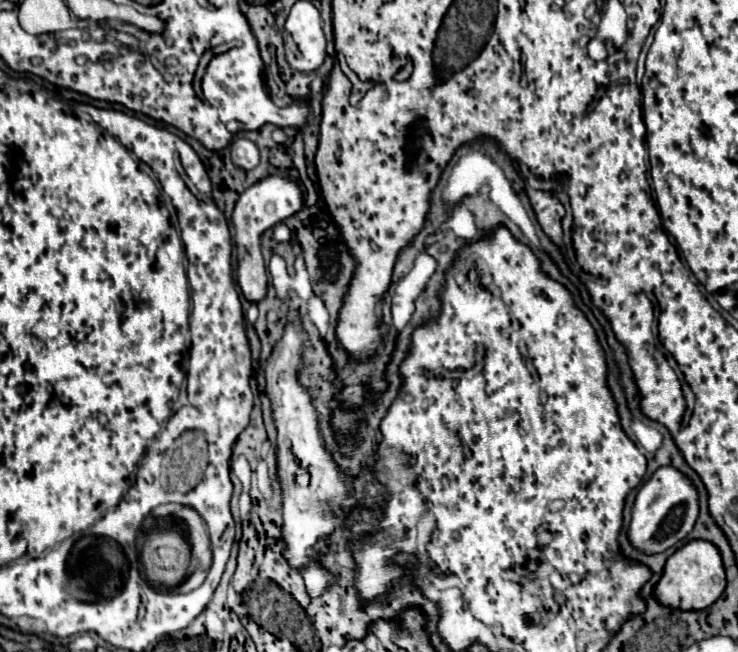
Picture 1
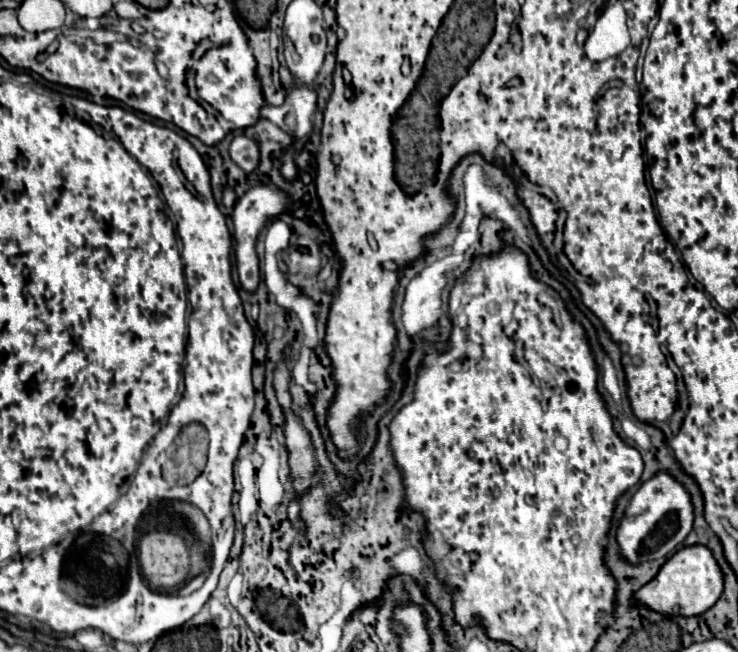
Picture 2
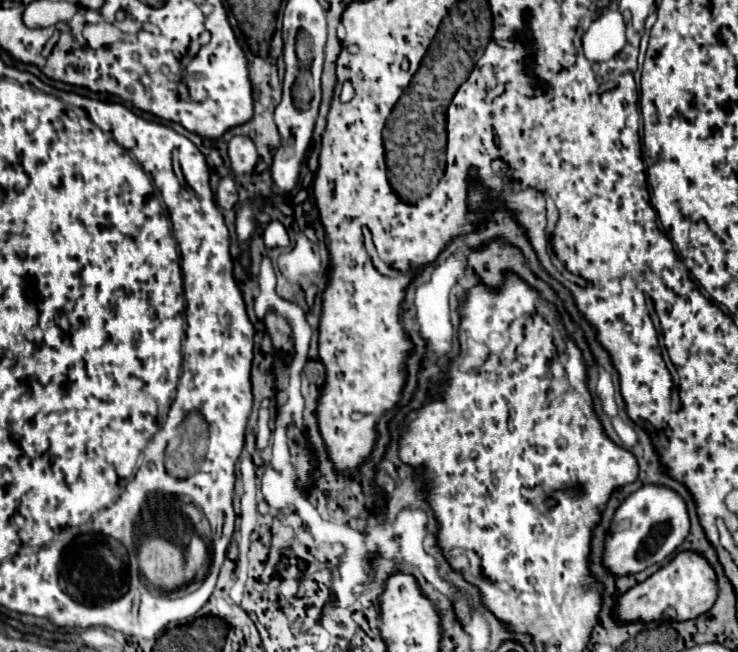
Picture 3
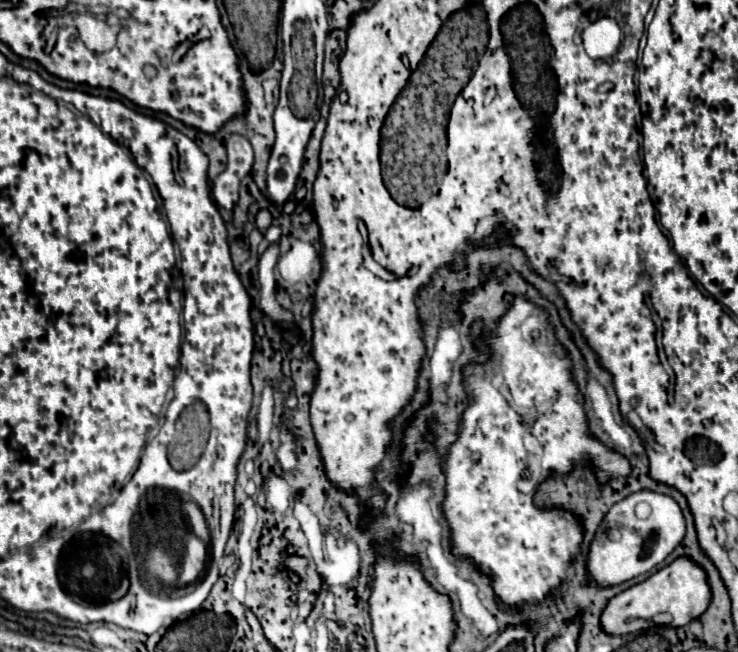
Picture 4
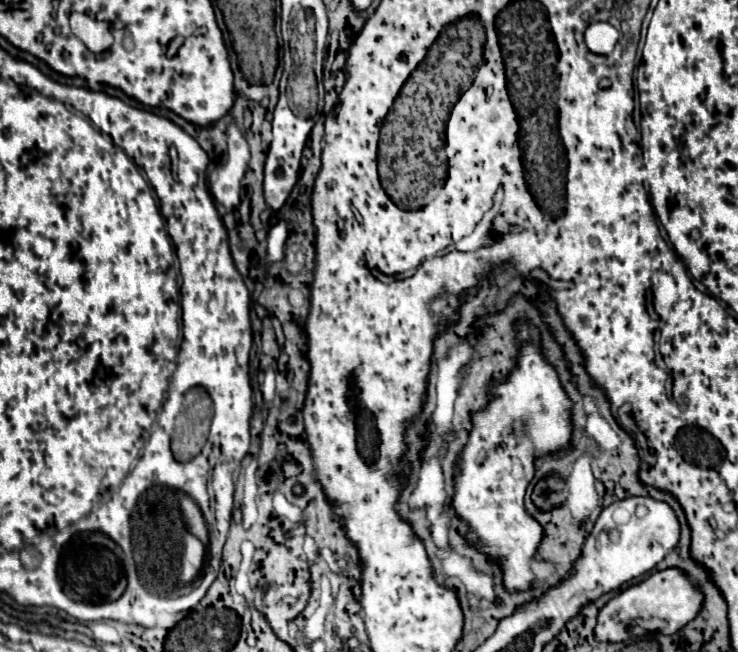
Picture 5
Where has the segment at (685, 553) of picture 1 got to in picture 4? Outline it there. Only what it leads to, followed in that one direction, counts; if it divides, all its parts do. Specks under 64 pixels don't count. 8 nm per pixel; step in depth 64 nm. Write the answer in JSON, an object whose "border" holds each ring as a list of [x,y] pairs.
{"border":[[[680,556],[672,564],[654,572],[644,582],[634,584],[628,590],[616,594],[608,602],[606,610],[602,612],[600,622],[602,622],[604,632],[608,632],[608,634],[628,634],[628,632],[648,628],[652,616],[656,616],[660,612],[670,612],[674,616],[670,626],[676,628],[676,626],[684,626],[684,624],[696,620],[698,616],[702,616],[708,610],[710,600],[712,600],[712,590],[708,588],[708,576],[704,576],[704,568],[698,566],[688,556]]]}

